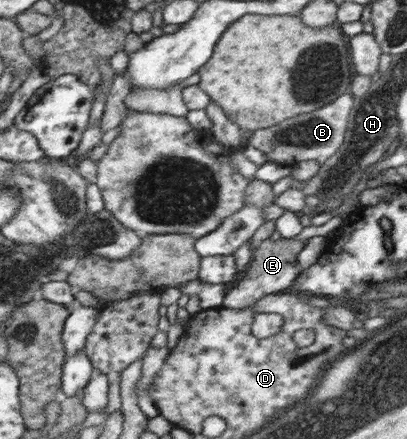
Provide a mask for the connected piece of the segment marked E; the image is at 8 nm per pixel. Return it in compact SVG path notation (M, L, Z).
M269 238L263 240L257 248L251 251L251 259L244 268L243 278L239 284L227 292L223 307L231 308L231 310L245 310L245 308L251 308L262 296L291 291L295 279L301 273L297 260L305 241L283 238L278 241L271 241Z

